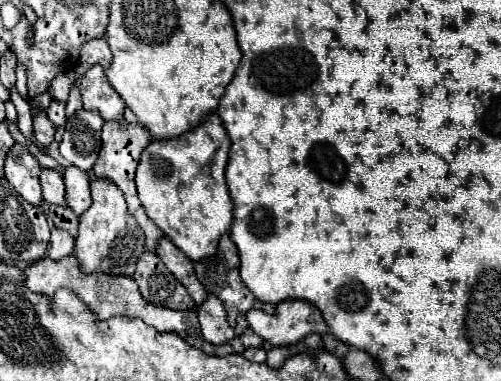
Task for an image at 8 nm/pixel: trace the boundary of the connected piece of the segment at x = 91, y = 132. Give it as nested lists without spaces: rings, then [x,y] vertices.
[[[79,109],[67,117],[61,141],[63,159],[83,171],[91,171],[101,149],[101,125],[103,119],[97,111]]]

